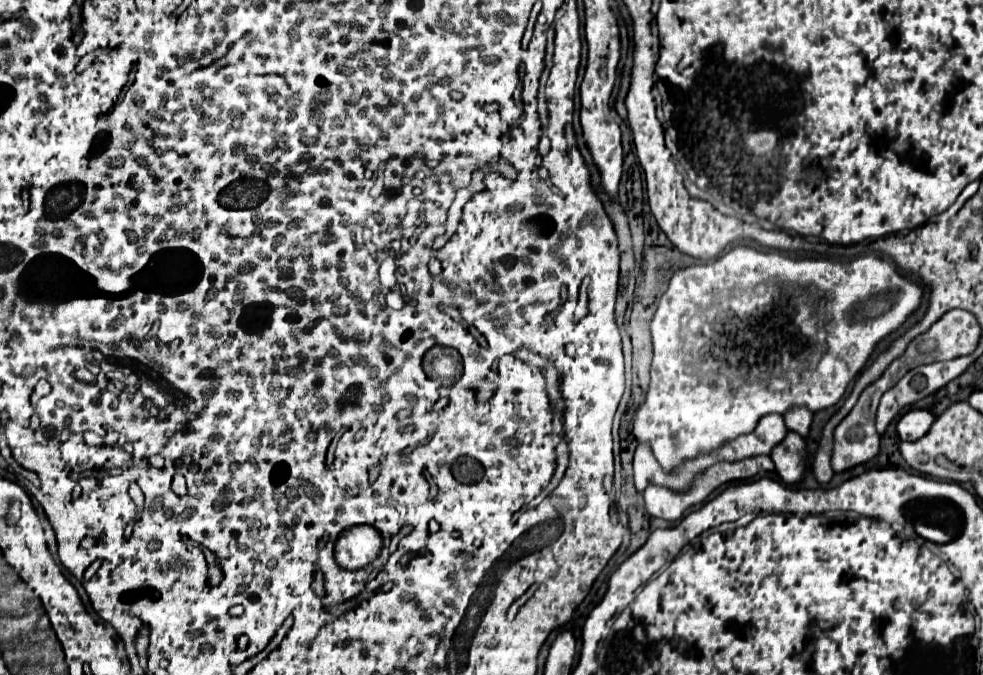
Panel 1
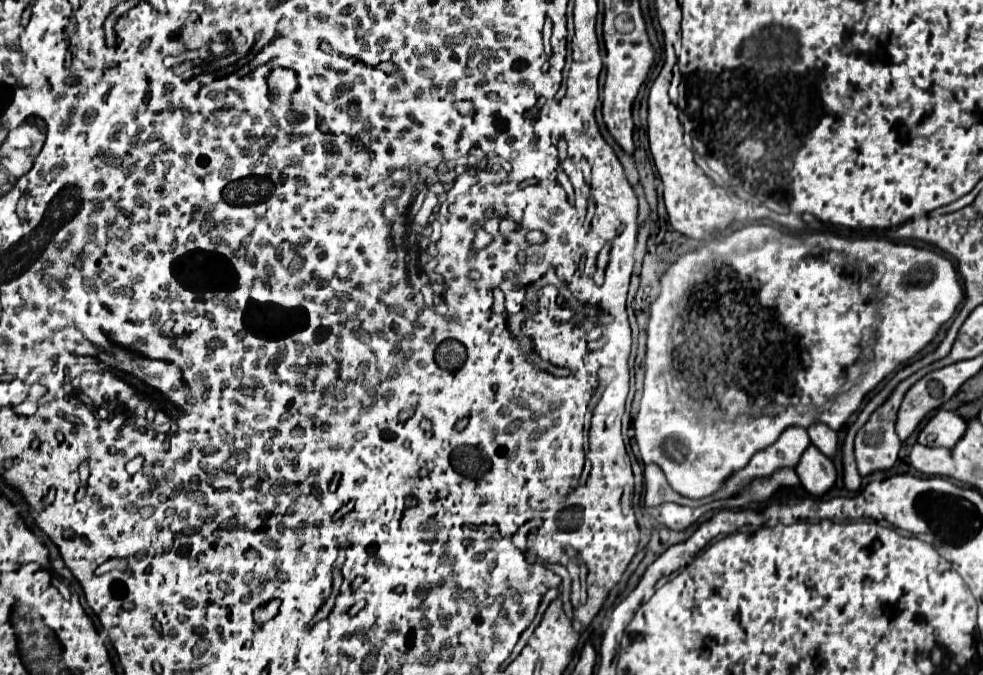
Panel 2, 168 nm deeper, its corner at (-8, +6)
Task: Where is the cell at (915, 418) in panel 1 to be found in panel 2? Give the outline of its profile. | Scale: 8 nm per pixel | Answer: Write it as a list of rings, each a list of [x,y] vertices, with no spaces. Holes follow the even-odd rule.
[[[937,410],[919,434],[919,444],[931,448],[953,448],[965,434],[967,420],[951,410]]]

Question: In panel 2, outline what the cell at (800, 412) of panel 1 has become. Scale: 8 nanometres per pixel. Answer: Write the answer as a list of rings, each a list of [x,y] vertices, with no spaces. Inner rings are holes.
[[[815,424],[811,426],[811,430],[807,430],[811,436],[811,442],[827,456],[833,458],[837,454],[837,446],[839,446],[839,436],[835,430],[831,430],[829,426],[823,424]]]

